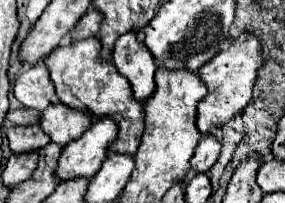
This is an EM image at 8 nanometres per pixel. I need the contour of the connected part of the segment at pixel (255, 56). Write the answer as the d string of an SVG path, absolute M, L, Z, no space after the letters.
M240 34L232 40L228 50L218 52L210 62L200 68L200 76L208 86L208 94L198 102L198 116L196 126L202 134L210 132L210 126L222 126L228 118L242 112L244 106L252 100L252 88L258 80L258 70L264 66L262 44L256 34Z

